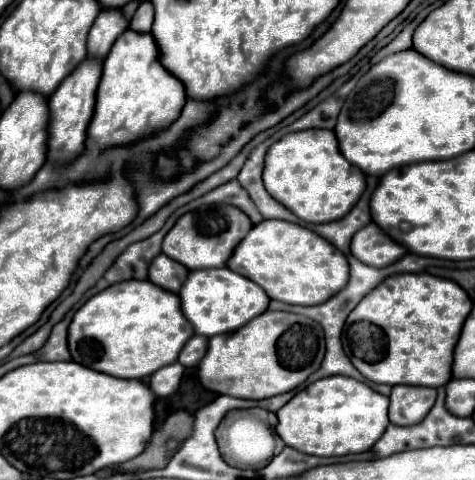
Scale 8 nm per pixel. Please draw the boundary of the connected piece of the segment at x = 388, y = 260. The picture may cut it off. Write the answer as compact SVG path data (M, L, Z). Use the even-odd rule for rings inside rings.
M369 223L365 229L357 231L351 241L351 253L365 265L385 267L405 255L405 247L397 245L391 237L387 237L377 223Z

